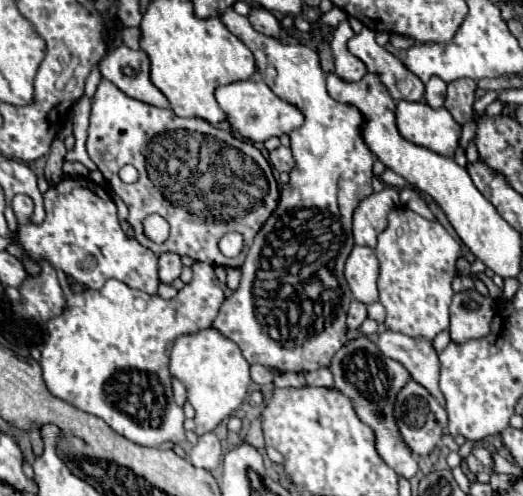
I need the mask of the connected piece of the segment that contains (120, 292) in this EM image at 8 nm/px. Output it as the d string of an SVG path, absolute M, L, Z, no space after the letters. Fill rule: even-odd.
M195 263L191 269L193 269L193 281L187 283L169 301L161 299L159 295L149 295L139 289L131 289L129 285L117 279L109 279L97 291L91 289L85 293L73 293L67 285L65 275L59 273L59 283L65 293L67 305L59 317L49 319L47 323L49 337L41 351L41 367L43 367L43 379L47 383L47 389L55 397L75 405L77 409L99 415L103 421L107 421L111 429L115 429L117 433L121 433L123 437L127 437L137 445L157 447L165 441L173 441L173 443L185 441L183 409L175 403L173 389L171 389L169 353L173 341L179 335L197 333L201 329L211 327L213 319L219 313L221 303L225 301L225 293L217 281L213 265Z

